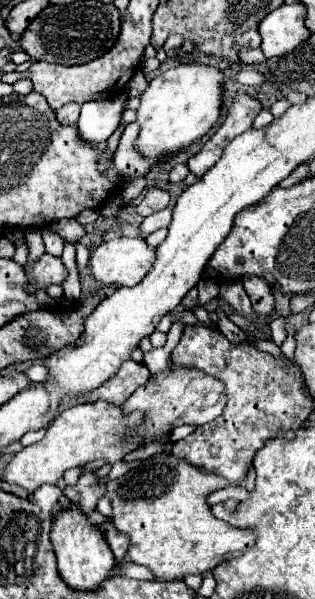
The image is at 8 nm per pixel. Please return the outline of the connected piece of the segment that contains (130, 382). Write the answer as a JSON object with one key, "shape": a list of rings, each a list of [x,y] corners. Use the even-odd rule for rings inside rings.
{"shape":[[[127,360],[121,364],[119,372],[115,376],[111,376],[111,380],[107,380],[105,384],[101,384],[99,388],[91,390],[89,394],[79,394],[79,396],[65,396],[59,404],[59,412],[63,412],[65,408],[71,408],[75,404],[85,404],[85,402],[99,402],[105,400],[113,406],[121,406],[139,386],[143,386],[149,380],[149,370],[145,364]]]}

